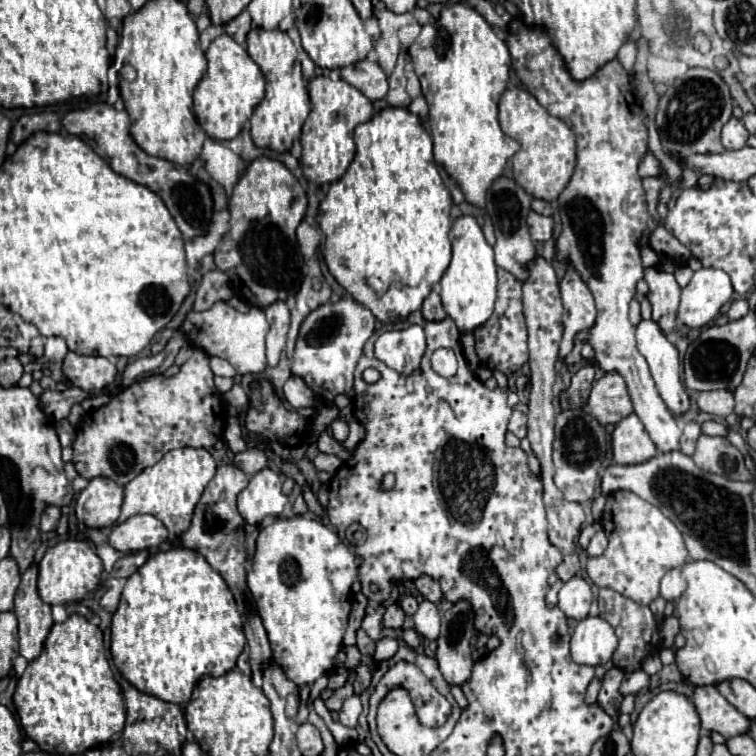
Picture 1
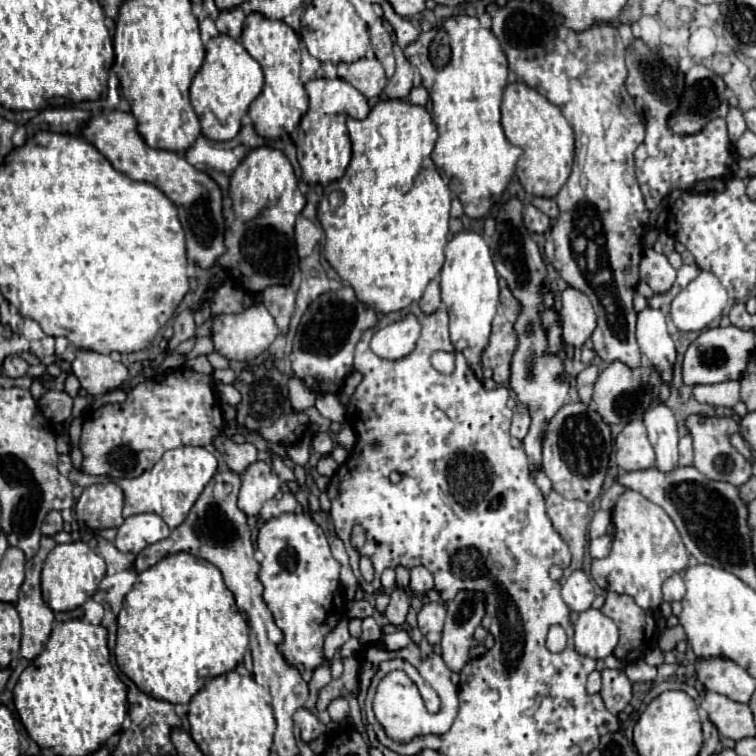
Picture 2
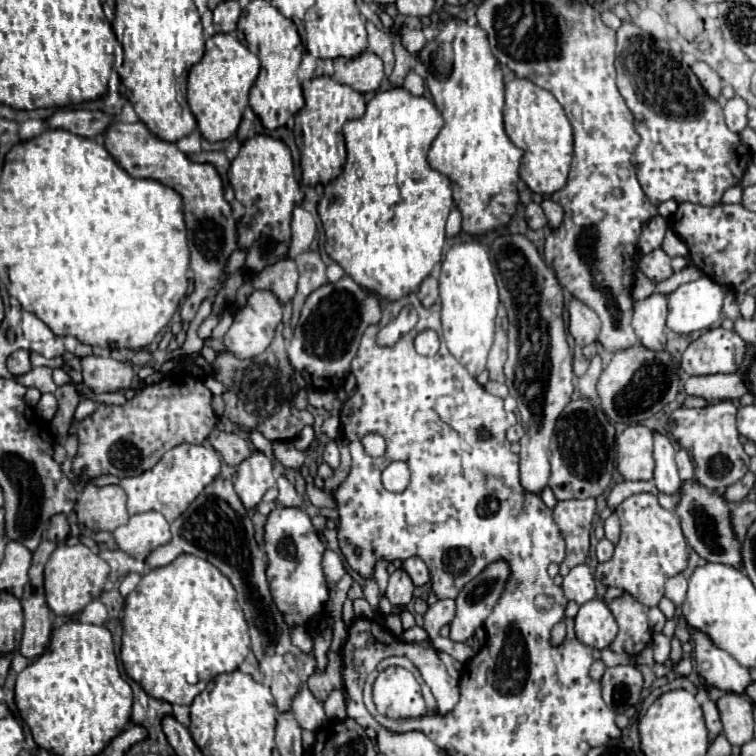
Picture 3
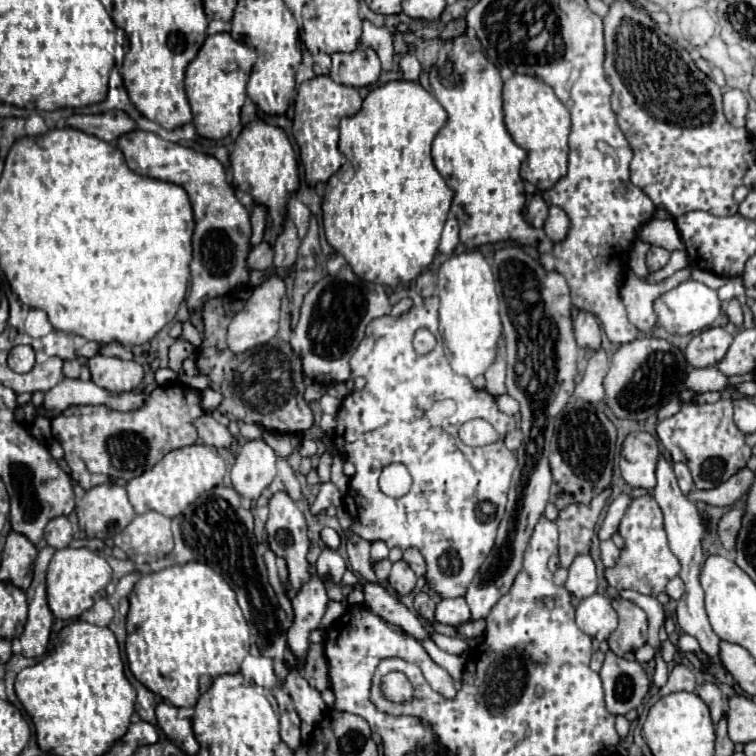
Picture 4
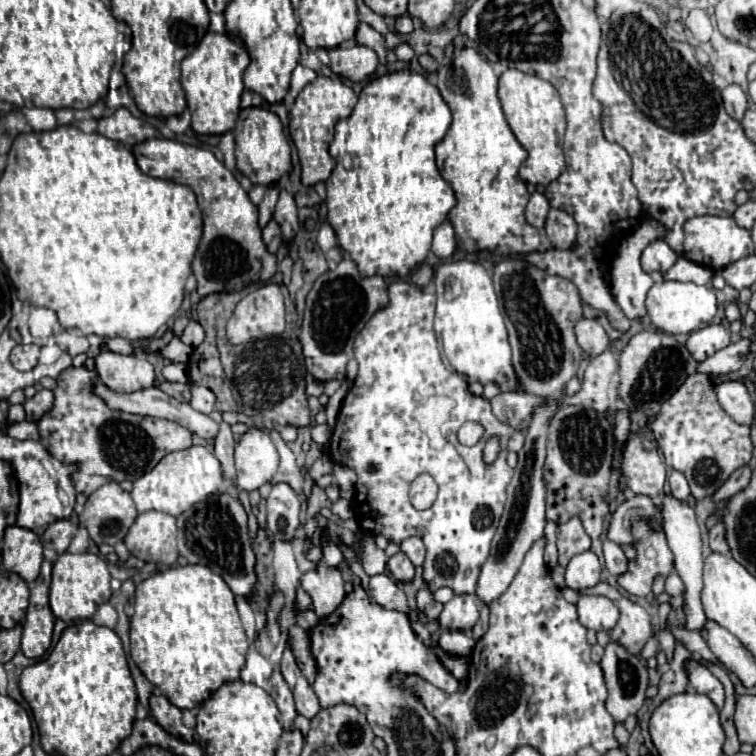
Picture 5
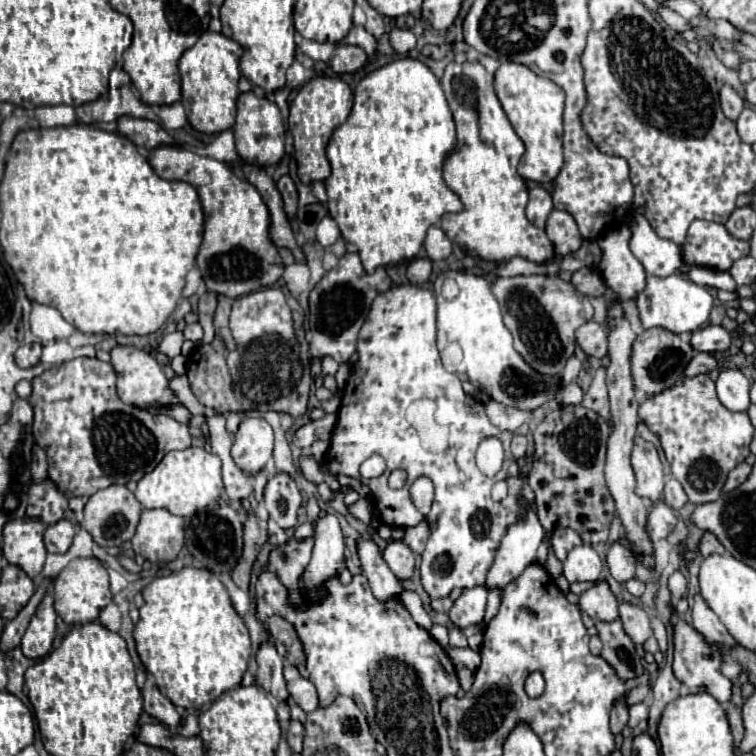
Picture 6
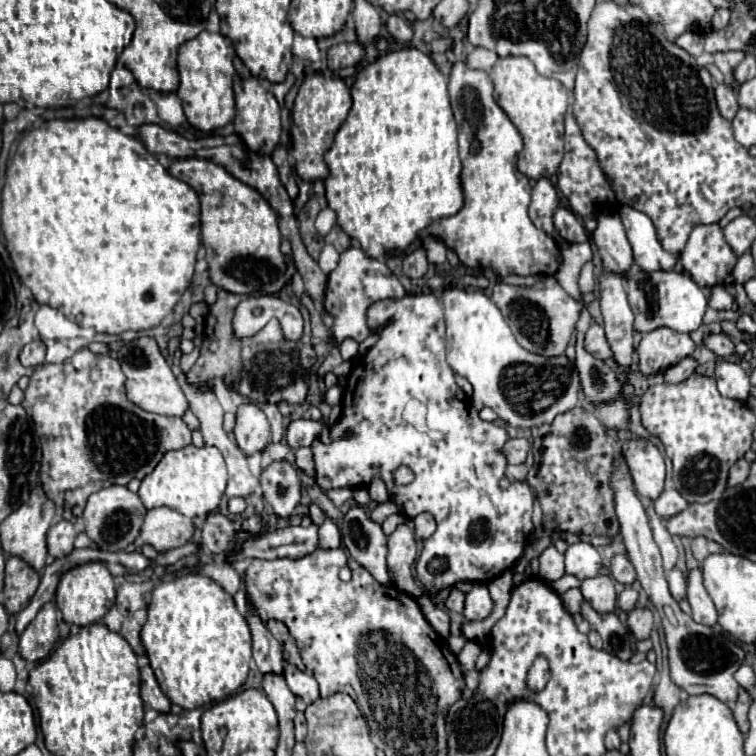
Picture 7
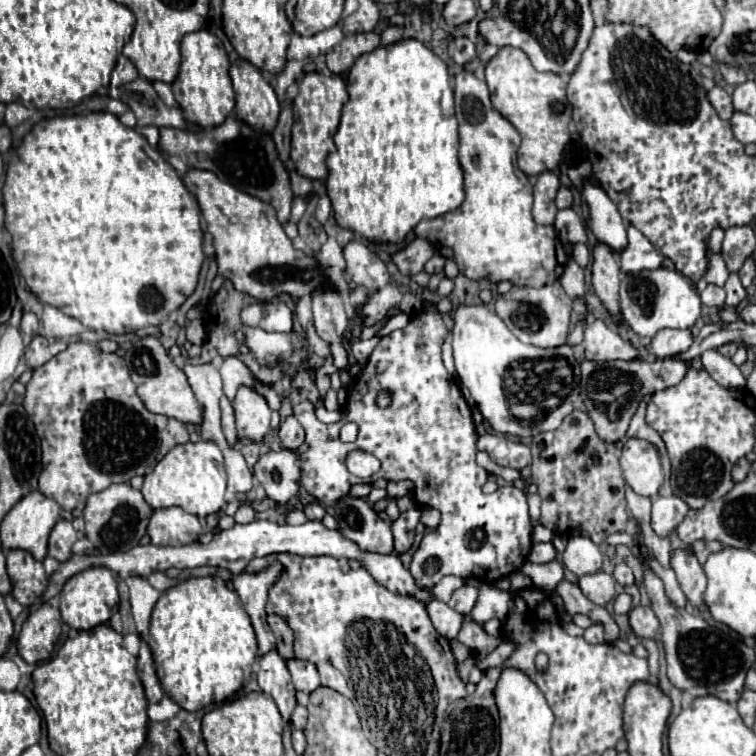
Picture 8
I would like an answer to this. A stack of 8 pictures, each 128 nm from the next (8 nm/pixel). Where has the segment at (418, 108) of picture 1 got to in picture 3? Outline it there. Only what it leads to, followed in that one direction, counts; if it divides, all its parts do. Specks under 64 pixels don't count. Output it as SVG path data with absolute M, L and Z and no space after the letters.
M410 72L406 76L406 82L404 82L404 88L414 94L414 96L422 96L424 94L424 80L416 74L416 72Z

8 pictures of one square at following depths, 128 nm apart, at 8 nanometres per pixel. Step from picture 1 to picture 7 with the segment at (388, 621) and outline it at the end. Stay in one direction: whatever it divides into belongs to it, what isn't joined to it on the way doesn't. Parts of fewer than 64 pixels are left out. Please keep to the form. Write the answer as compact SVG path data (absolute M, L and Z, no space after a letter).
M400 524L388 538L388 572L398 590L418 598L422 590L416 586L412 578L412 564L416 560L418 548L410 526Z

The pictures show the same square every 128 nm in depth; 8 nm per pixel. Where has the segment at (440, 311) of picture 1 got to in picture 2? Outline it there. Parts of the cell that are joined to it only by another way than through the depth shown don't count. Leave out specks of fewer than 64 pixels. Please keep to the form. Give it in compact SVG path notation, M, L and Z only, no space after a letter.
M438 278L432 280L420 298L420 308L424 314L432 314L434 310L440 308L440 288L438 288Z

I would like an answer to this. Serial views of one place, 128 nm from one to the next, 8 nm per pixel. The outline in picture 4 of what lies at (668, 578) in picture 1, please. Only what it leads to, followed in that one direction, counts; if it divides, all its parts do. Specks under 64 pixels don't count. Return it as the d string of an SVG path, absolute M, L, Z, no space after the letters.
M672 578L668 584L666 584L666 594L672 598L672 600L678 600L682 594L684 594L684 582L682 578Z

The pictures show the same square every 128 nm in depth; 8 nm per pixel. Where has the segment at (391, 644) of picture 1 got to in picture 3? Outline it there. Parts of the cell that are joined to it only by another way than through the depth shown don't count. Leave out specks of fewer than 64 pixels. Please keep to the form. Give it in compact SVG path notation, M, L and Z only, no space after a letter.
M414 626L414 628L410 628L408 632L404 630L398 638L400 638L400 640L404 640L404 642L422 642L422 640L428 640L428 634L426 634L426 630L424 630L424 628Z

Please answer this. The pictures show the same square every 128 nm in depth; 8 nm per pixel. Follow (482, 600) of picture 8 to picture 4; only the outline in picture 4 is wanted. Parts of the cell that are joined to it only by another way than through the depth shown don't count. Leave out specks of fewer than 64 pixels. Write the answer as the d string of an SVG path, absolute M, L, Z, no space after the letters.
M452 598L452 600L442 600L436 606L436 614L434 620L440 624L448 624L448 626L458 626L464 624L466 620L470 620L470 610L464 598Z

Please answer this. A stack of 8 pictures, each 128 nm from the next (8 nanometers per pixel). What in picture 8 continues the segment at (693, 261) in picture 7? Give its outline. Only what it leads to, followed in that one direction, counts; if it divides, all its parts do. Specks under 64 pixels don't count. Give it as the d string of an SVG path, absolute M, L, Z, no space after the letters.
M708 248L708 270L706 270L706 274L704 274L704 276L698 280L698 284L696 284L698 292L702 292L708 284L724 286L728 274L730 274L730 272L728 272L728 268L726 268L726 262L724 262L722 254L720 254L720 252L712 252L712 250Z

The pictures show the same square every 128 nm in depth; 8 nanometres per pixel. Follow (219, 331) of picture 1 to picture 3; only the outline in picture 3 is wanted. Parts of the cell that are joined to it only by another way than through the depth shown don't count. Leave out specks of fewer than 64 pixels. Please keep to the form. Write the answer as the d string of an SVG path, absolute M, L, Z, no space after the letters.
M256 290L248 304L234 316L224 336L224 346L236 358L254 358L266 350L282 322L282 306L272 292Z

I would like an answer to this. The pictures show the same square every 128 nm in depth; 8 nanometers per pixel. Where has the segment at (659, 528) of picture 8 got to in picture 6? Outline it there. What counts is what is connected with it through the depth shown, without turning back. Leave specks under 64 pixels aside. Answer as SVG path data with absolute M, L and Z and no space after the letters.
M668 478L666 480L666 486L664 486L664 502L670 508L674 508L674 510L680 510L688 502L686 492L682 490L682 484L676 478Z

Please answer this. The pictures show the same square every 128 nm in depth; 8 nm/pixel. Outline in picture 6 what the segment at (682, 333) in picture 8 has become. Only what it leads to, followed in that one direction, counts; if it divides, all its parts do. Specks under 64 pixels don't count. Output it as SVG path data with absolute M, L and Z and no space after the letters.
M664 328L644 330L632 344L630 364L632 364L634 388L642 390L646 398L652 398L654 394L660 394L662 390L672 388L678 382L678 378L684 376L684 368L688 366L692 358L694 358L694 348L690 346L690 342L682 340L678 334L672 334Z

